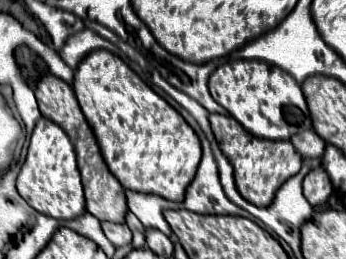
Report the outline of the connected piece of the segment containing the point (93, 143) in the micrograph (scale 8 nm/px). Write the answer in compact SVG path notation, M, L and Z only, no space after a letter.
M45 74L37 86L35 86L35 96L39 102L39 110L45 118L53 120L55 124L59 124L65 134L69 136L69 140L75 146L75 154L77 154L77 164L79 164L79 172L83 178L83 188L85 188L85 208L87 212L91 212L97 220L107 220L107 222L125 222L125 212L127 212L127 204L125 204L125 190L119 184L119 180L109 172L97 140L93 136L91 126L87 124L77 98L73 94L73 88L69 84L65 84L63 80L59 80L57 76Z

